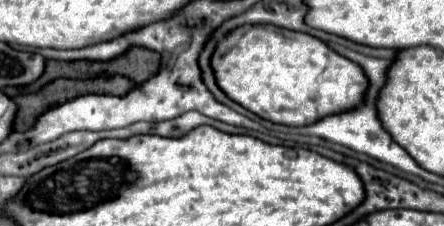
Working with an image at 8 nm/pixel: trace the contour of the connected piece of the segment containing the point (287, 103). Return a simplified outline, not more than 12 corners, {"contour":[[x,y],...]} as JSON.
{"contour":[[231,30],[217,86],[265,120],[357,104],[365,74],[311,34]]}

